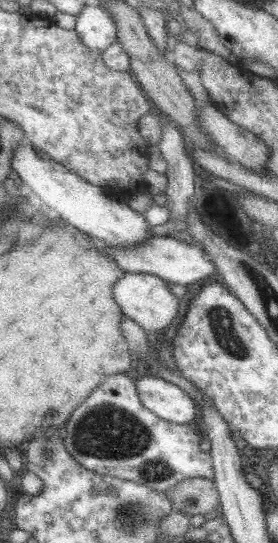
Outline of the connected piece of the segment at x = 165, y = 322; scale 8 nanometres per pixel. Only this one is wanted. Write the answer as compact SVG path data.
M124 273L115 286L116 303L123 309L124 315L138 322L149 335L164 335L174 318L178 316L178 306L179 313L182 311L180 299L172 294L166 283L166 280L154 274Z

